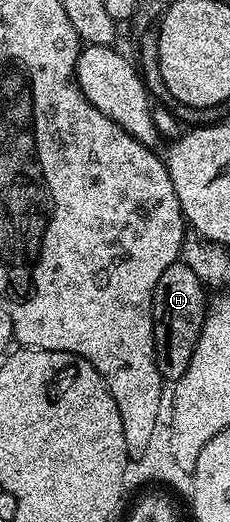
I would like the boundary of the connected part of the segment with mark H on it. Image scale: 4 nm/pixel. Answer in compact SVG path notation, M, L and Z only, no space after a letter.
M179 259L160 275L154 292L154 354L163 382L175 383L188 369L200 339L208 308L208 289L195 272Z

